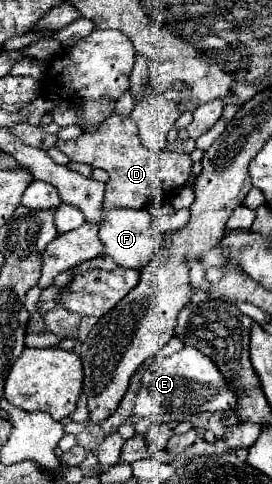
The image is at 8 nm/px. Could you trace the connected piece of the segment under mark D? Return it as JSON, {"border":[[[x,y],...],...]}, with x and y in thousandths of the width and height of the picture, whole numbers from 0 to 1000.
{"border":[[[415,236],[401,240],[357,273],[305,277],[283,289],[217,289],[210,306],[254,322],[257,333],[349,347],[379,347],[401,360],[393,393],[386,393],[379,428],[401,432],[445,430],[533,430],[555,405],[577,405],[592,397],[629,397],[658,384],[673,384],[702,355],[702,322],[680,314],[555,314],[518,302],[504,256],[489,248]]]}

